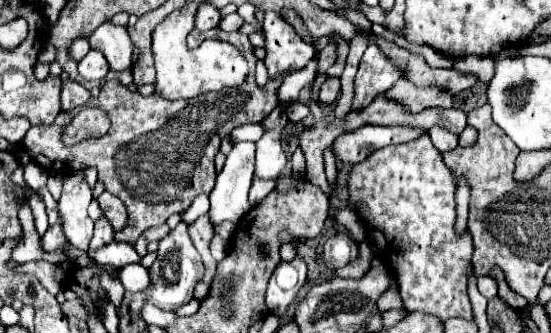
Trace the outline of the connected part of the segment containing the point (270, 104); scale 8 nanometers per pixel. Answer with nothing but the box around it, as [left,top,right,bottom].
[22,30,287,244]

